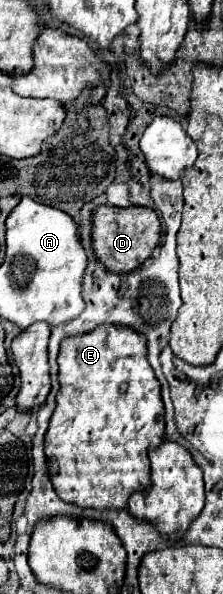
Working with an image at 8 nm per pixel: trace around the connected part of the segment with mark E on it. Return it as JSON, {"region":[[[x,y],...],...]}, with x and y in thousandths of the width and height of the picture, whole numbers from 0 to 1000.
{"region":[[[435,547],[408,561],[372,561],[354,567],[300,567],[274,577],[265,588],[265,645],[274,655],[256,662],[256,685],[247,695],[220,709],[220,722],[202,729],[202,766],[220,776],[220,803],[229,813],[247,820],[247,827],[265,830],[274,840],[336,847],[354,854],[417,854],[417,857],[561,857],[578,833],[596,827],[623,823],[659,823],[668,820],[668,769],[659,759],[668,753],[704,753],[731,746],[731,729],[740,729],[740,685],[722,675],[722,648],[659,608],[659,571],[632,561],[587,557],[561,547]]]}

